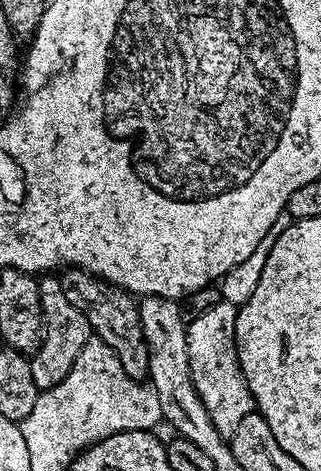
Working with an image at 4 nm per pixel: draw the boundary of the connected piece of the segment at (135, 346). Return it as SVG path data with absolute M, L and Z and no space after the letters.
M75 267L67 270L68 274L60 277L62 291L66 291L66 299L77 307L86 307L88 322L93 334L118 355L122 367L128 375L137 379L148 376L148 348L146 339L142 335L142 319L137 298L127 289L120 289L100 277L93 277L91 273Z

